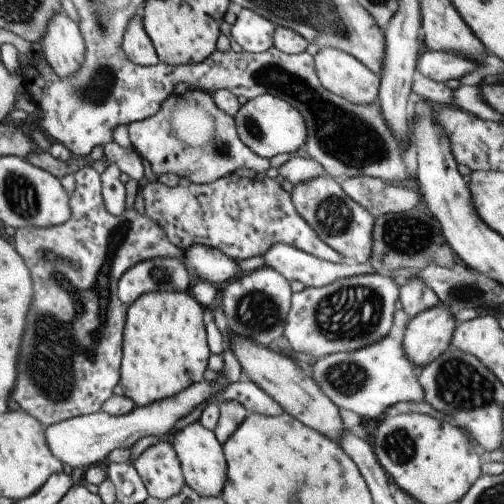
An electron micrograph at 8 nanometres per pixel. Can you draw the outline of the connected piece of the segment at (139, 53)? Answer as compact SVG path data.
M140 4L137 14L132 16L126 28L126 34L122 38L122 47L126 56L134 62L134 64L147 67L156 66L160 63L160 58L156 54L150 36L144 30L144 20L142 20L142 12L145 4Z

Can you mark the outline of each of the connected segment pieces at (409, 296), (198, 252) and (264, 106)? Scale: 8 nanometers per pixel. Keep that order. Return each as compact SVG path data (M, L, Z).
M407 278L406 283L399 288L399 299L404 312L411 317L439 304L436 292L428 288L420 278Z
M192 244L184 250L184 266L190 273L195 272L201 281L215 285L232 280L240 272L235 260L224 256L220 250L200 244Z
M272 94L247 100L233 116L238 136L252 152L264 158L272 158L276 154L294 154L302 144L306 144L306 124L300 116L298 108Z

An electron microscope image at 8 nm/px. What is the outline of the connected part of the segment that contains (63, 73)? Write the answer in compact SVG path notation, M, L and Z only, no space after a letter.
M52 14L41 42L43 57L60 78L68 78L84 62L86 46L79 26L66 14Z

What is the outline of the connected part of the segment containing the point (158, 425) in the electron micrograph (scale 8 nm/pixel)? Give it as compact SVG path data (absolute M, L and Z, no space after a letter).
M223 369L218 372L216 382L206 382L202 378L200 382L182 390L178 396L170 396L160 402L152 402L148 406L136 407L122 416L110 416L100 411L52 424L45 427L44 438L50 452L53 452L63 464L84 470L89 466L102 464L106 461L108 454L116 449L126 454L138 440L144 437L155 436L160 440L167 439L175 431L175 425L179 420L192 413L200 404L208 402L212 396L218 396L224 388L230 386L233 380L234 375Z

